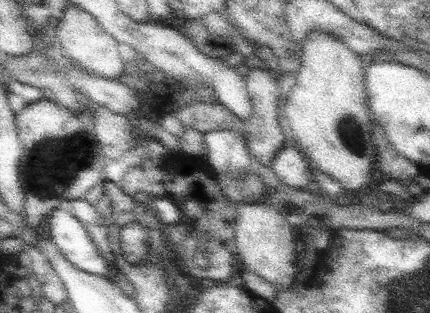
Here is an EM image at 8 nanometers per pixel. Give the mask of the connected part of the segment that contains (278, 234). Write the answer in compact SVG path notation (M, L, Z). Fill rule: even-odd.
M250 202L250 204L238 204L236 206L236 222L234 222L234 244L238 252L238 266L252 270L258 278L268 282L276 288L276 294L280 290L292 288L296 276L298 276L298 244L296 236L292 234L292 226L284 220L282 214L278 214L272 204L266 202Z

